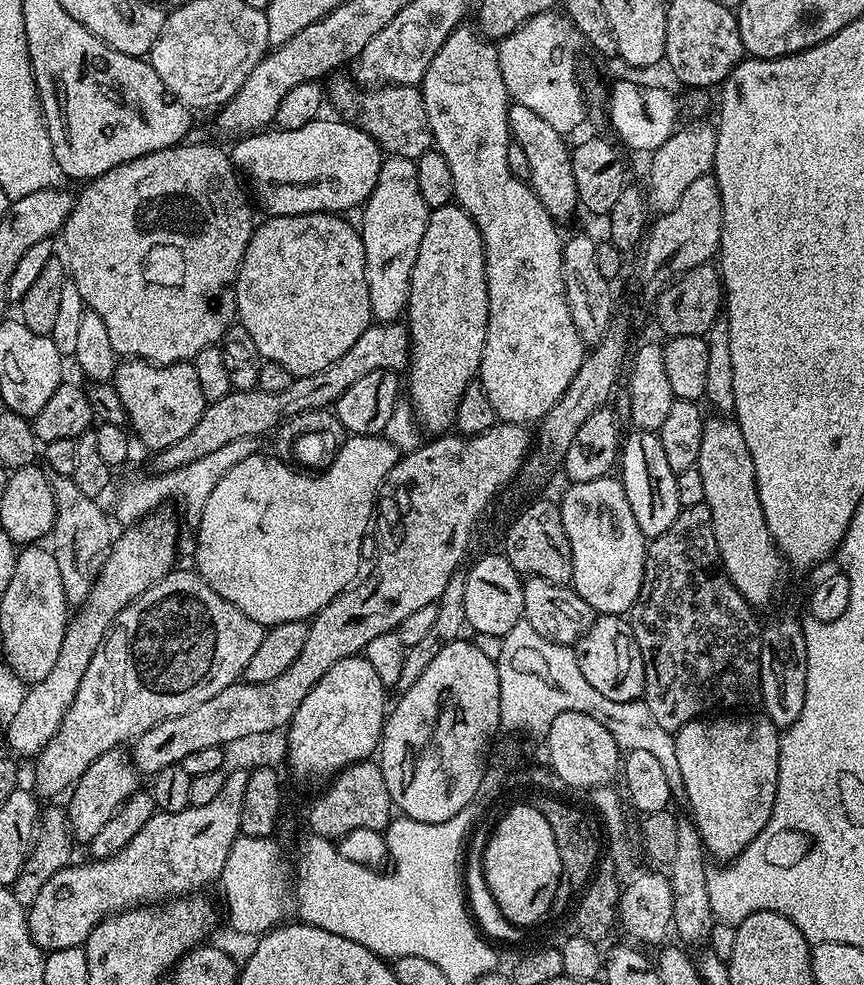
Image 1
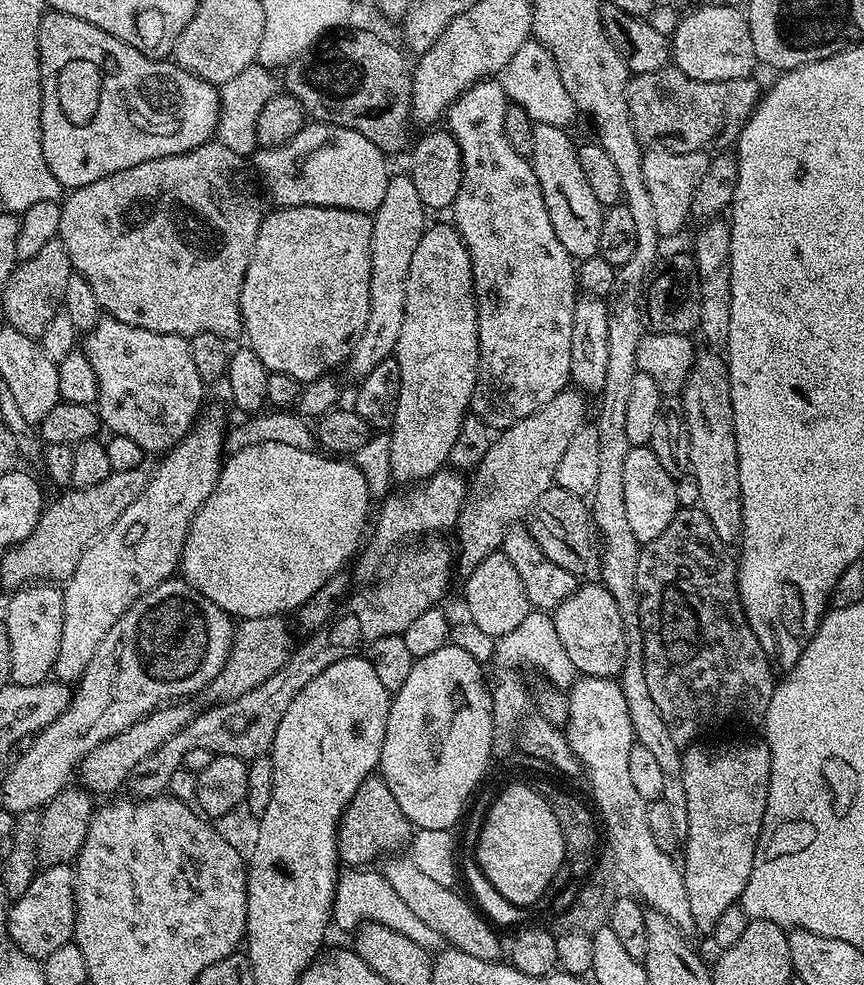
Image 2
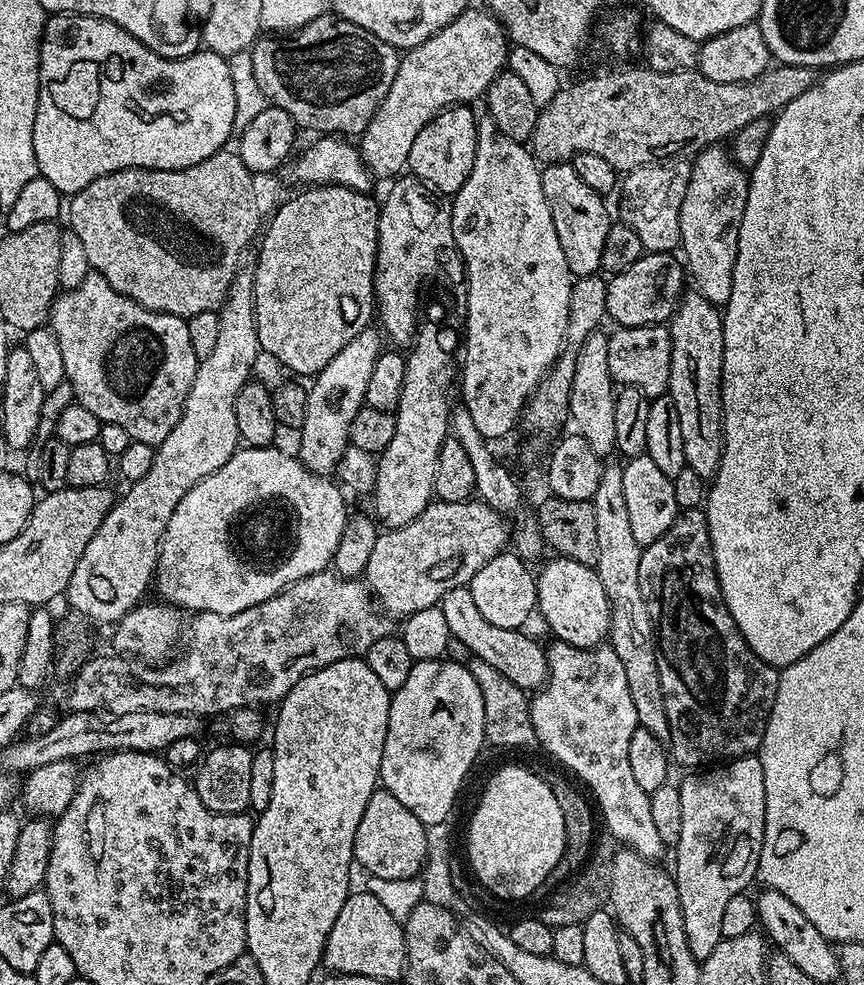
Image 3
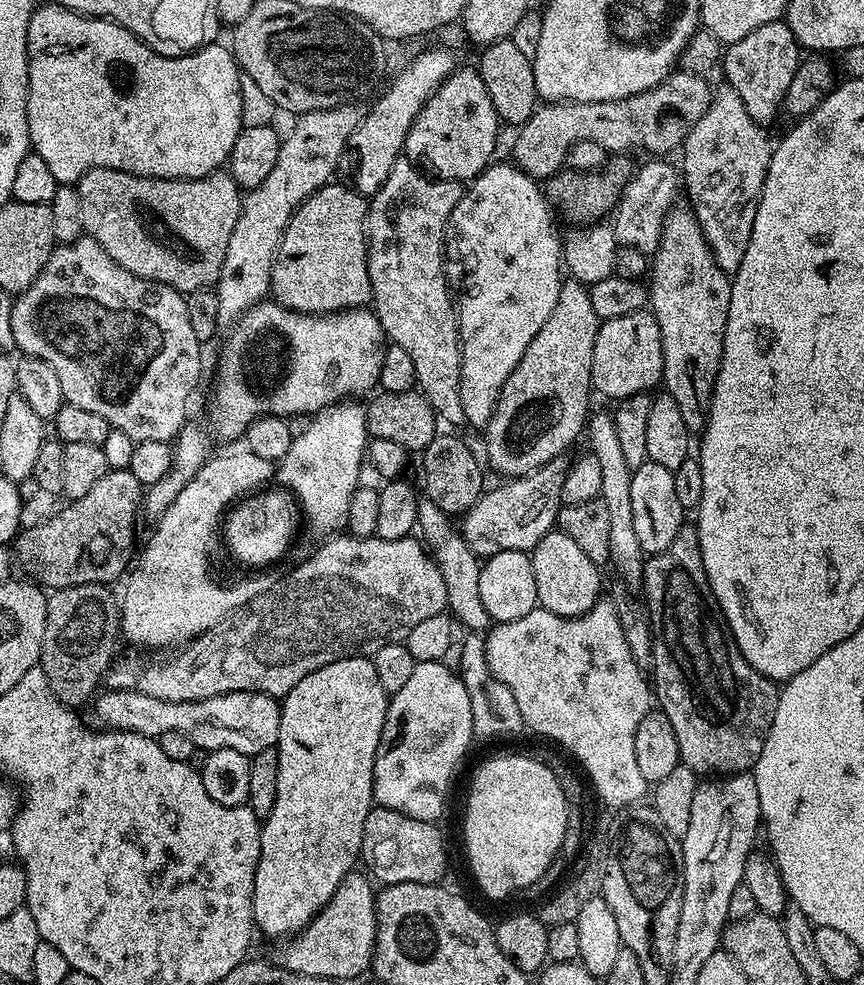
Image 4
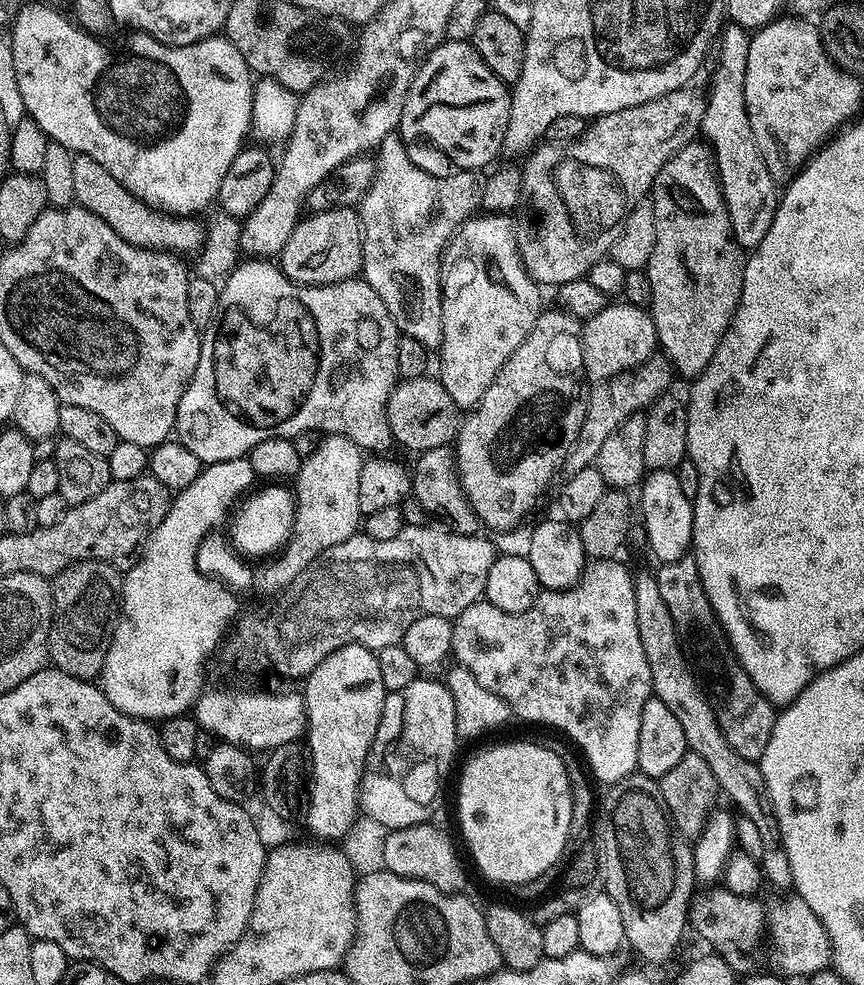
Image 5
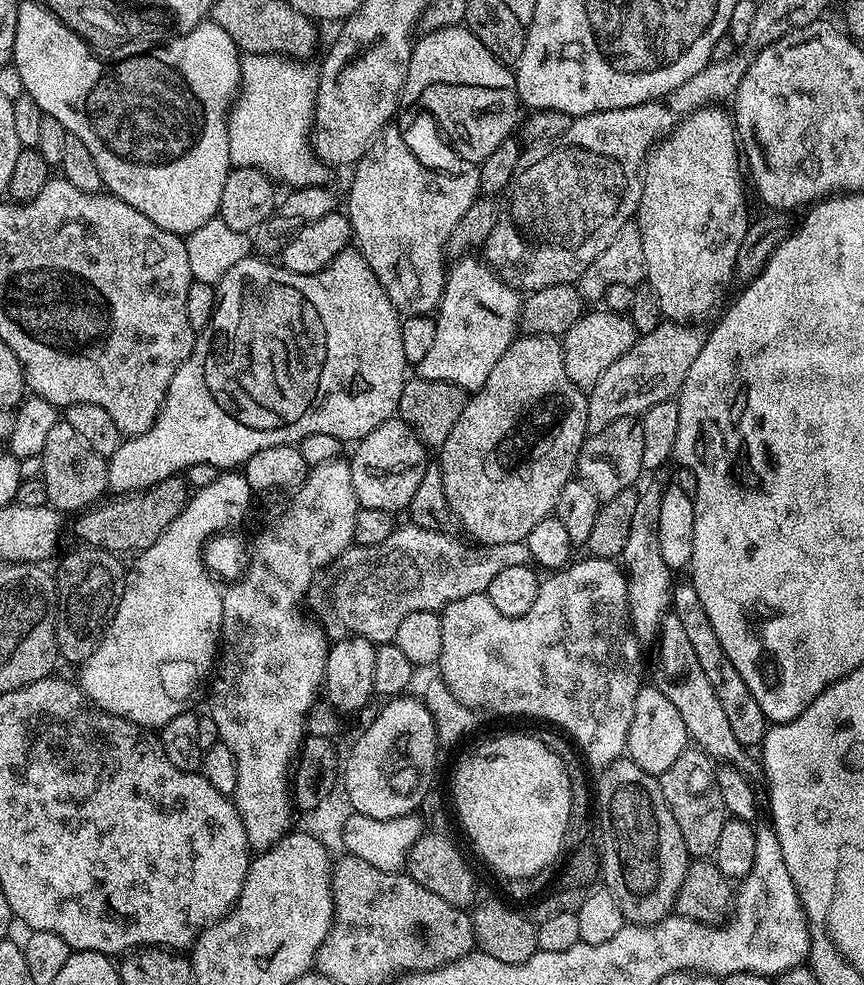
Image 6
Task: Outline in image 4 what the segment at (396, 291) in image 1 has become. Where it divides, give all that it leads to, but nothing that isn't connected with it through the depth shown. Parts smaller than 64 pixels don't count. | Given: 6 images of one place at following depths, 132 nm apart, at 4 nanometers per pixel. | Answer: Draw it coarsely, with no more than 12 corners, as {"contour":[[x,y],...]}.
{"contour":[[366,408],[312,416],[278,464],[316,532],[347,525],[370,443]]}

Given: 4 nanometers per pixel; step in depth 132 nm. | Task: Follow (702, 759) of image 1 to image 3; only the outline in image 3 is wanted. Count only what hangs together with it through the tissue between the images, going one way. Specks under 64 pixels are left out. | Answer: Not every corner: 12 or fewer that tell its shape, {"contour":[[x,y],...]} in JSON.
{"contour":[[759,755],[678,784],[674,879],[697,962],[757,879]]}

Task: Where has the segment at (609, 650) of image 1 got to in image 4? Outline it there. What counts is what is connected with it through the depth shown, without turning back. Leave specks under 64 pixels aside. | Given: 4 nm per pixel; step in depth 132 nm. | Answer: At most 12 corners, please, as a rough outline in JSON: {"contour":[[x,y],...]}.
{"contour":[[553,530],[530,551],[537,605],[581,616],[601,569]]}

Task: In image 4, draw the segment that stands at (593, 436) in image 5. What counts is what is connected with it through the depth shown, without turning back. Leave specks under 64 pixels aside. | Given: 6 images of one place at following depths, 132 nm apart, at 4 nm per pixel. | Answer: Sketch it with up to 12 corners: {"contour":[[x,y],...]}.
{"contour":[[567,455],[489,487],[460,533],[481,558],[557,527]]}

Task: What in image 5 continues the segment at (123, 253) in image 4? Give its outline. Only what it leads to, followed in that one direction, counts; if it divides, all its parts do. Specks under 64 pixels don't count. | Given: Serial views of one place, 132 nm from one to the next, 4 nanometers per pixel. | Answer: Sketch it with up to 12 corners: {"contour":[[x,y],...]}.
{"contour":[[73,155],[76,204],[151,252],[199,253],[206,228],[142,202]]}

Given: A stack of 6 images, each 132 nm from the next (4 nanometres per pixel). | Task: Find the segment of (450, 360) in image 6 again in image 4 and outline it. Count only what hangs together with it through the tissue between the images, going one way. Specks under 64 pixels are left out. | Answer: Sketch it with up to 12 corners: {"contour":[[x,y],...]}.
{"contour":[[493,162],[448,219],[460,389],[483,430],[546,326],[562,240]]}

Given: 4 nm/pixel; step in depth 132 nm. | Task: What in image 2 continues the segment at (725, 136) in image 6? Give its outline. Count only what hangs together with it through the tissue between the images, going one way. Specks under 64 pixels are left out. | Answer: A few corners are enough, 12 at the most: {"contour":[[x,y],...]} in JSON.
{"contour":[[697,351],[682,393],[699,508],[739,541],[730,374]]}

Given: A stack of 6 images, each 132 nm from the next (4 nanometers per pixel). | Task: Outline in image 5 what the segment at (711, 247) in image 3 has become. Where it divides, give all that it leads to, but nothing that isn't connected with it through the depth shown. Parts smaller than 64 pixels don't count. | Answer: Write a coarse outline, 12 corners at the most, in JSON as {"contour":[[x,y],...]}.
{"contour":[[749,29],[718,33],[699,131],[732,235],[766,238],[778,199],[746,114]]}

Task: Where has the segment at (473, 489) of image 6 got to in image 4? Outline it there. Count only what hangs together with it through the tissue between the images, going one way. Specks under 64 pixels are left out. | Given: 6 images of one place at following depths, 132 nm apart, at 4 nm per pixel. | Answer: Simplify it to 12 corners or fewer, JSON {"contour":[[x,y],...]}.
{"contour":[[565,279],[483,429],[489,469],[565,455],[590,415],[601,323]]}

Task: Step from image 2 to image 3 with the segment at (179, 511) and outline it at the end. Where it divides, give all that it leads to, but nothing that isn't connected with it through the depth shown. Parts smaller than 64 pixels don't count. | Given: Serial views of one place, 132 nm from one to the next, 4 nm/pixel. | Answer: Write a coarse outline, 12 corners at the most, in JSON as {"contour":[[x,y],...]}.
{"contour":[[252,272],[218,309],[182,418],[113,503],[66,601],[115,625],[145,599],[170,514],[242,441],[261,355]]}

